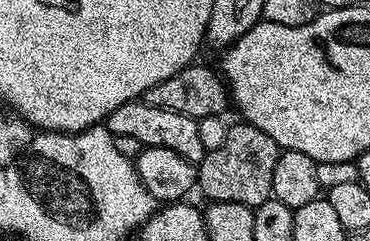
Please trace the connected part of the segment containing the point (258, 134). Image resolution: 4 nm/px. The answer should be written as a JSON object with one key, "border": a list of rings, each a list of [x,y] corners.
{"border":[[[238,121],[235,127],[226,131],[219,147],[211,146],[202,162],[197,164],[197,190],[207,195],[207,200],[219,203],[232,201],[248,208],[259,207],[272,197],[272,169],[276,169],[276,161],[280,148],[264,129],[256,129],[256,125]]]}

